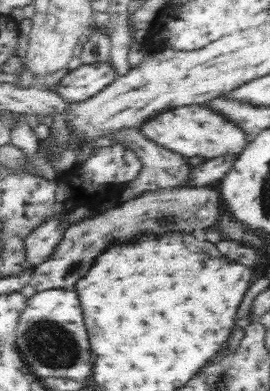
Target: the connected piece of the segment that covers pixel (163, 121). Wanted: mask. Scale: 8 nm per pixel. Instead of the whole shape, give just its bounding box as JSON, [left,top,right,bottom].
[139,104,252,161]

